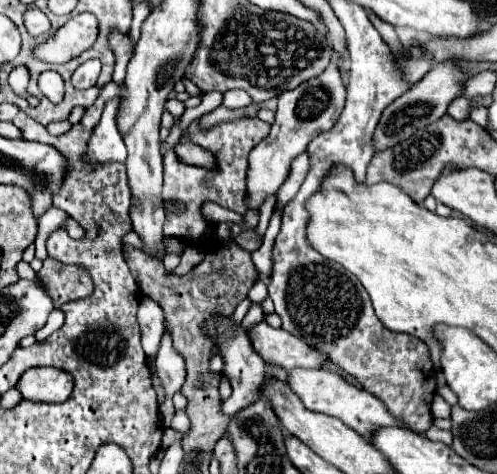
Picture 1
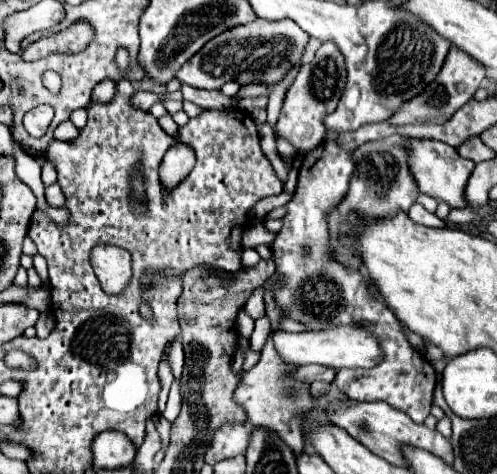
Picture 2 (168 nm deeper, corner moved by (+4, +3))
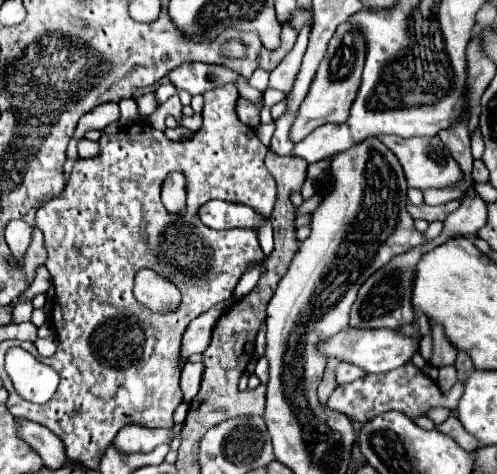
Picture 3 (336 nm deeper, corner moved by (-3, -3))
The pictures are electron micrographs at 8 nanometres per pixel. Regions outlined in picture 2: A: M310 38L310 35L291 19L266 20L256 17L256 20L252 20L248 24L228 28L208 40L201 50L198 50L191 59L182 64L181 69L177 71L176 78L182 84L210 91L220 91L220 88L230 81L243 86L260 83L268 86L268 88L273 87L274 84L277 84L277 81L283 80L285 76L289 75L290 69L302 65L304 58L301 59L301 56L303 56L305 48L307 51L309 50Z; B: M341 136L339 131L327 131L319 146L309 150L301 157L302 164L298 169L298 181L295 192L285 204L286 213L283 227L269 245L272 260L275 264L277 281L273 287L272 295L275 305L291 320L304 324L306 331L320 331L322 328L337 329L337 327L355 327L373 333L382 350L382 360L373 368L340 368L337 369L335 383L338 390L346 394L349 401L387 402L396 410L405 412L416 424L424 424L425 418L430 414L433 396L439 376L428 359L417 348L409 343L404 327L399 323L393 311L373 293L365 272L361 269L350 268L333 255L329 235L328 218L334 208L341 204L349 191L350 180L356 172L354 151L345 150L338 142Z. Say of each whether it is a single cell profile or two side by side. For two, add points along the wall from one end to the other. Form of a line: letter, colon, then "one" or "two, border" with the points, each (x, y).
A: one
B: one

